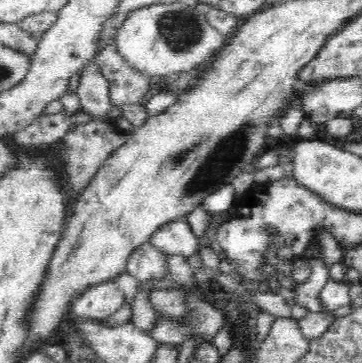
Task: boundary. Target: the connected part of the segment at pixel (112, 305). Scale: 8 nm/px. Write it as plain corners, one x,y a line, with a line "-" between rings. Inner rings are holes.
112,280
87,287
70,302
70,314
102,321
123,306
124,295

